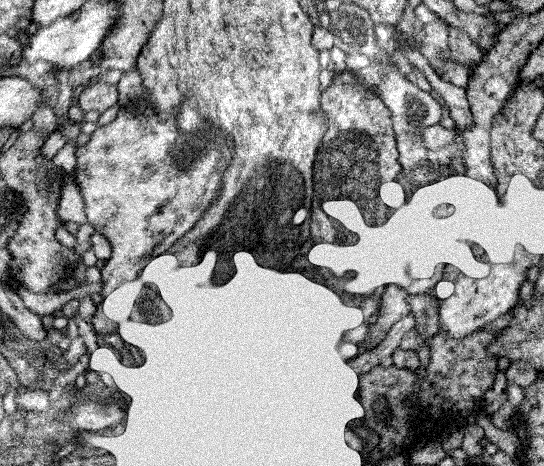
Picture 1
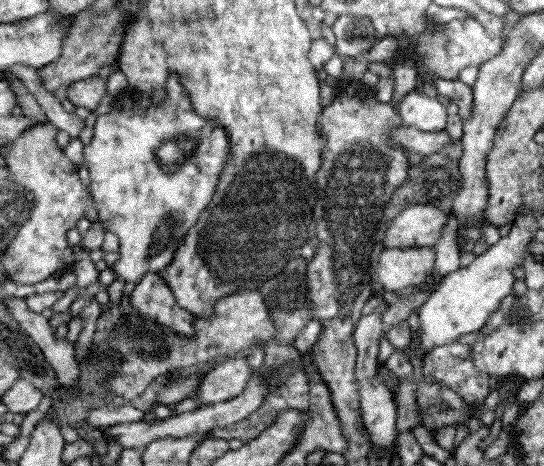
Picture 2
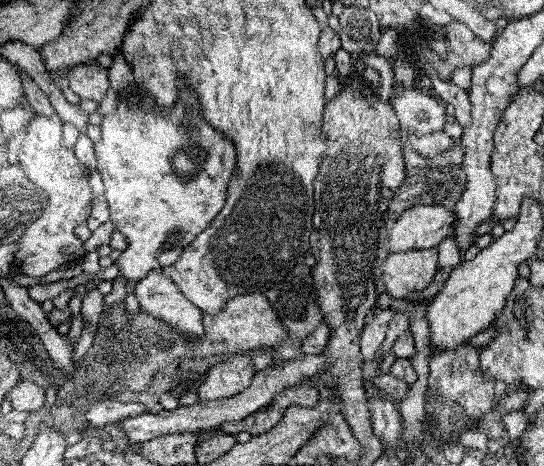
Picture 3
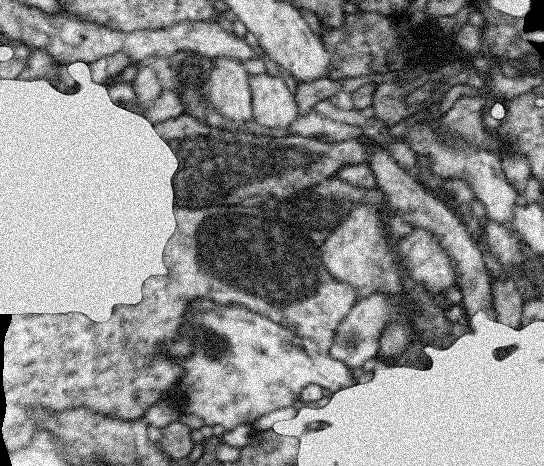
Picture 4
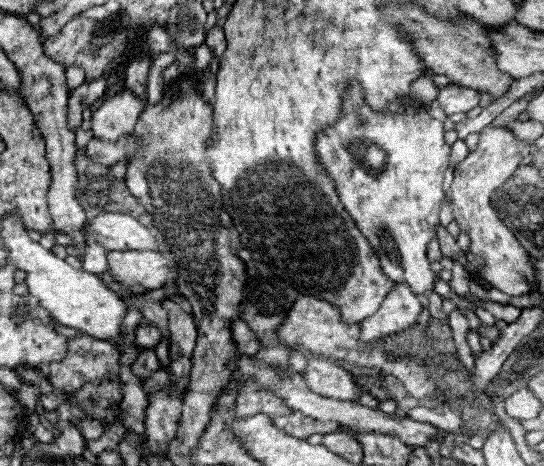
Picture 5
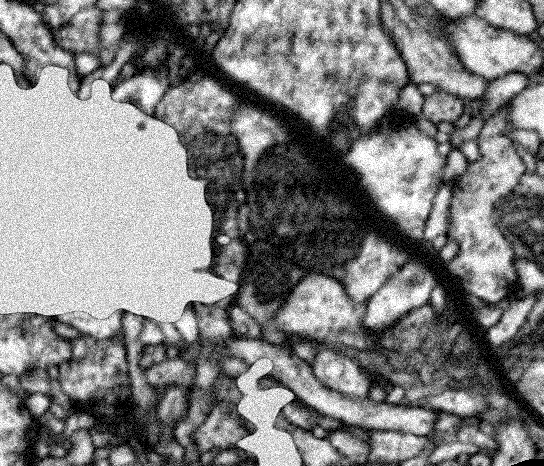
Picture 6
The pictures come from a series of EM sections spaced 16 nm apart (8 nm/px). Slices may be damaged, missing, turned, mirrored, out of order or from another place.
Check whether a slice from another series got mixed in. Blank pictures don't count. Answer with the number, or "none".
none

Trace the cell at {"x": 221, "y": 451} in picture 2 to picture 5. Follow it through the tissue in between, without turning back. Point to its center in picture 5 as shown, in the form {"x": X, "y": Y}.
{"x": 340, "y": 442}

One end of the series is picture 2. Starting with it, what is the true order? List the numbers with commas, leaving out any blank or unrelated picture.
2, 5, 3, 6, 4, 1

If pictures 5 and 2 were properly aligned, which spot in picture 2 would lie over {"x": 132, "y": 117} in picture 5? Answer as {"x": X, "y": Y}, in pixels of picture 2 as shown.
{"x": 405, "y": 112}

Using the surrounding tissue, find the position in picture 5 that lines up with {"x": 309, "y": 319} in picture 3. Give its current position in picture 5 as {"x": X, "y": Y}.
{"x": 251, "y": 314}

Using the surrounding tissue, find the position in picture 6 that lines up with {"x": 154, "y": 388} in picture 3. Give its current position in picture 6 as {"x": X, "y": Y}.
{"x": 410, "y": 382}

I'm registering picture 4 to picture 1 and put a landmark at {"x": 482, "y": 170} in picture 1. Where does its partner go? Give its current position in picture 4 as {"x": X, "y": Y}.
{"x": 179, "y": 34}

